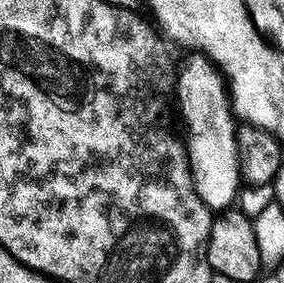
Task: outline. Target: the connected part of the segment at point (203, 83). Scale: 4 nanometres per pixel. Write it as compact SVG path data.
M192 54L184 65L179 65L174 76L174 100L180 103L180 116L188 127L186 135L186 151L188 153L188 166L192 171L192 181L196 193L202 198L206 207L213 210L224 210L236 196L236 191L242 185L240 175L240 146L236 141L238 120L234 115L233 101L230 99L230 88L222 75L220 68L204 54Z

